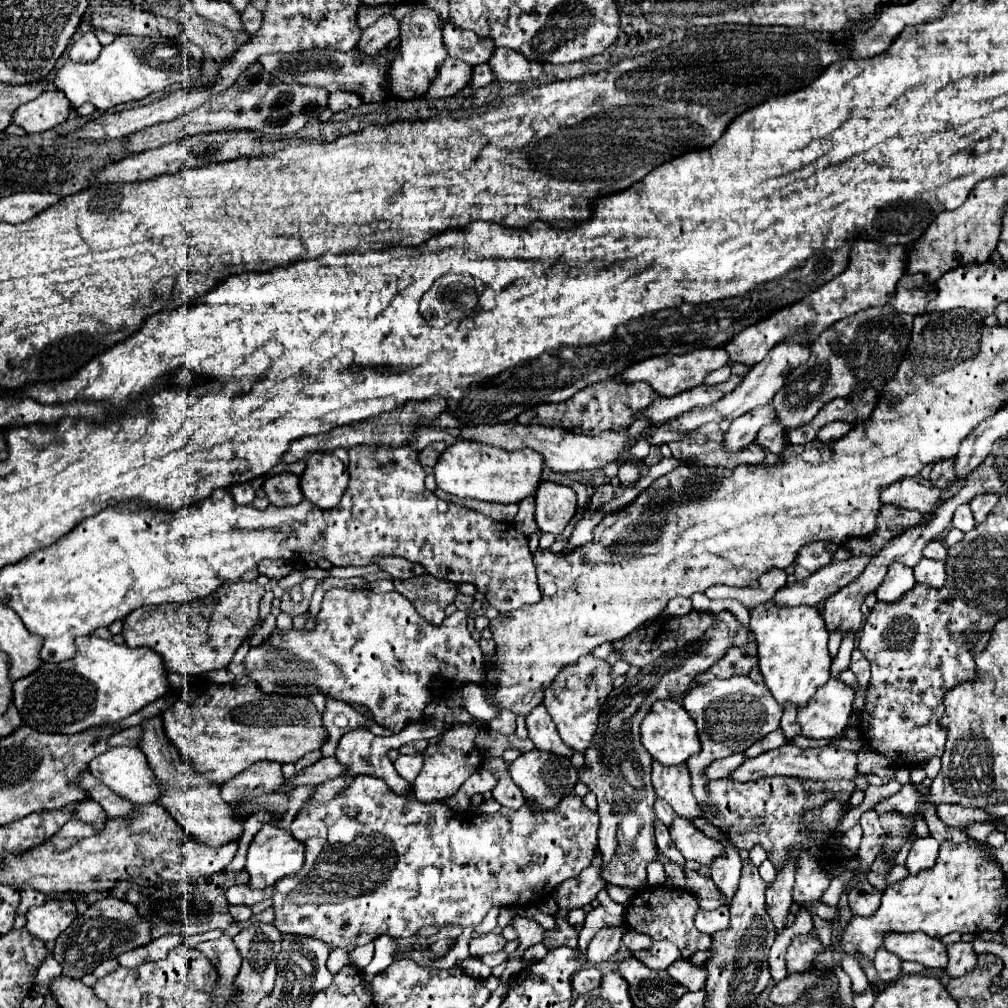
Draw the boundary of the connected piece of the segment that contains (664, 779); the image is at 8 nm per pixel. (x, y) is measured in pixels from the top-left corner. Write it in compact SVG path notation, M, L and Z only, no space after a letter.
M653 762L653 788L679 816L699 816L699 806L691 794L691 778L685 764L663 766Z

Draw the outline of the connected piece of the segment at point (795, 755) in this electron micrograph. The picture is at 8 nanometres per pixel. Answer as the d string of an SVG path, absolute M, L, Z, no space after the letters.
M785 744L781 748L775 748L771 752L765 752L757 758L749 758L745 760L745 764L741 764L731 776L735 780L755 780L759 776L795 776L795 778L809 778L809 780L853 780L857 776L857 756L855 752L847 752L843 748L835 748L835 746L823 746L823 748L797 748L793 744Z

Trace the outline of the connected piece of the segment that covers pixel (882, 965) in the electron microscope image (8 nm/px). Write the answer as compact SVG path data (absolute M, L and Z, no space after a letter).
M879 948L875 952L875 968L877 968L877 976L883 982L893 982L901 974L901 960L895 954L887 952L885 948Z

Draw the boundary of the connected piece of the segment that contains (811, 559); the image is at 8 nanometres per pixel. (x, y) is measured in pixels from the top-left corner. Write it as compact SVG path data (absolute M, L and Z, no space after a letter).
M813 542L807 544L807 548L801 548L795 560L795 580L805 580L813 572L817 572L817 566L827 566L829 562L833 562L835 552L837 544L827 542Z

